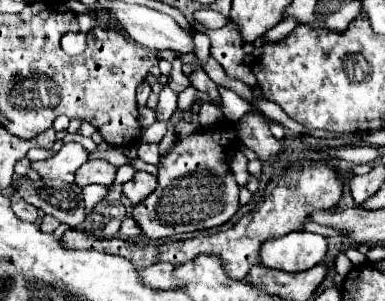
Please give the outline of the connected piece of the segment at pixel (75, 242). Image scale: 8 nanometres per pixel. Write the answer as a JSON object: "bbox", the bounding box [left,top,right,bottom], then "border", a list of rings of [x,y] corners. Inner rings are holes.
{"bbox":[62,160,342,280],"border":[[[300,160],[294,162],[292,168],[288,168],[286,174],[276,176],[268,186],[266,186],[264,198],[256,204],[256,210],[244,214],[230,230],[224,232],[216,232],[216,234],[206,234],[206,236],[196,236],[190,240],[180,240],[180,242],[166,242],[166,244],[134,244],[134,242],[126,242],[120,238],[110,238],[110,240],[100,240],[90,232],[82,232],[82,230],[66,230],[66,234],[62,236],[62,244],[66,248],[74,248],[74,250],[98,250],[98,252],[106,252],[106,254],[118,254],[128,258],[136,268],[148,268],[150,264],[156,262],[174,262],[174,264],[184,264],[194,260],[196,256],[202,254],[210,254],[210,256],[220,256],[222,264],[228,272],[230,278],[242,280],[248,270],[252,268],[252,264],[260,262],[260,246],[262,242],[270,240],[270,238],[278,238],[284,236],[288,232],[296,232],[296,230],[304,230],[304,224],[308,222],[310,214],[316,210],[330,210],[338,204],[340,196],[342,196],[342,184],[340,178],[336,176],[336,170],[332,166],[328,166],[326,162],[308,162],[308,160]]]}

